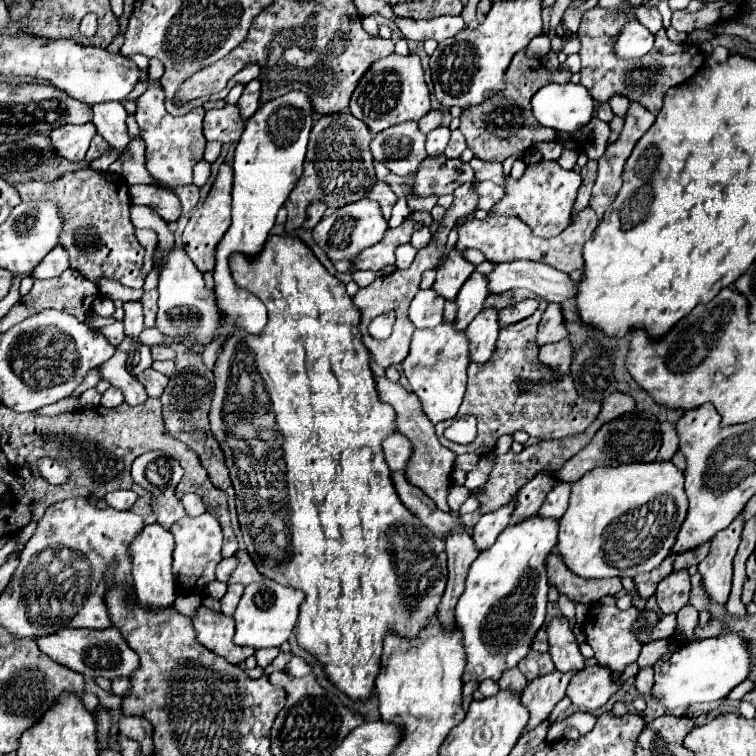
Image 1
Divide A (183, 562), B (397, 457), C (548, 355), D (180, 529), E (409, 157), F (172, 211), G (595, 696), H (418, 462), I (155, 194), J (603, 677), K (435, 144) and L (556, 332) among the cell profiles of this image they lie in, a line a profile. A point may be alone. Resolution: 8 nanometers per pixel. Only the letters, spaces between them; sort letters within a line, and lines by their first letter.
A D
B
C
E
F I
G J
H
K
L

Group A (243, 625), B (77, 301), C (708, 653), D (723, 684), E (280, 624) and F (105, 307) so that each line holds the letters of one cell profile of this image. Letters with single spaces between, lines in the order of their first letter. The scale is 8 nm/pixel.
A E
B
C D
F

